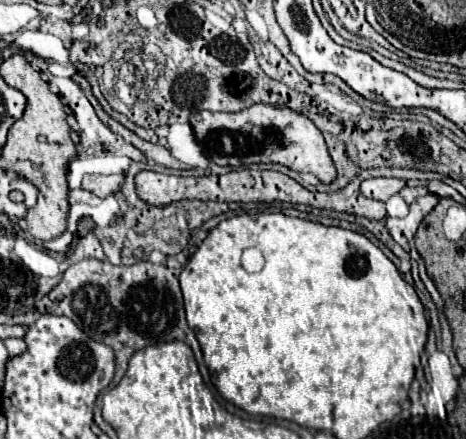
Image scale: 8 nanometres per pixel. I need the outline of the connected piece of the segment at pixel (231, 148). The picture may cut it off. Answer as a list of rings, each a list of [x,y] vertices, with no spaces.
[[[252,104],[240,112],[196,112],[190,116],[190,126],[194,130],[196,142],[202,148],[204,156],[214,164],[228,166],[228,156],[238,156],[238,160],[248,164],[282,164],[296,172],[310,172],[318,176],[324,184],[332,182],[336,170],[332,166],[332,158],[328,154],[324,136],[314,126],[314,122],[288,108],[288,106],[272,106],[272,104]]]

